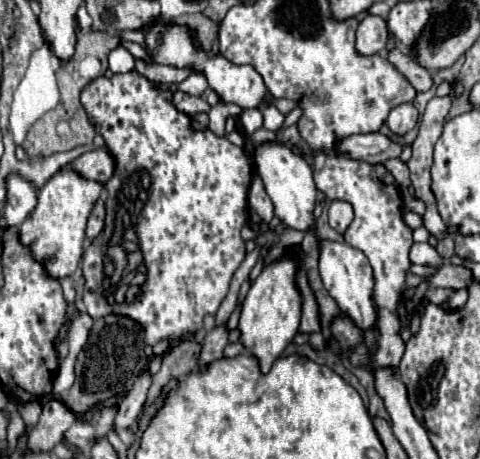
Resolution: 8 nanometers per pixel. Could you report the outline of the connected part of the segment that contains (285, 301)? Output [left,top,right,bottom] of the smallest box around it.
[240,257,300,373]

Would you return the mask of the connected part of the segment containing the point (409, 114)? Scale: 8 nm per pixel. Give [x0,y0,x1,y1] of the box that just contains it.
[386,103,418,135]

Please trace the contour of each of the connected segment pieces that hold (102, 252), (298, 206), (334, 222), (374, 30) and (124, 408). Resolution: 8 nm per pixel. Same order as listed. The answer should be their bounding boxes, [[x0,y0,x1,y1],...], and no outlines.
[[82,71,252,347],[254,143,318,231],[328,201,354,233],[356,15,388,57],[114,371,150,433]]

